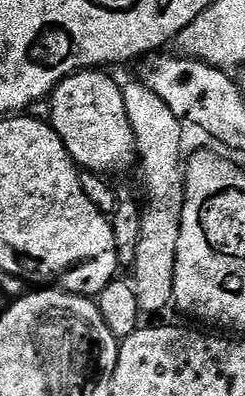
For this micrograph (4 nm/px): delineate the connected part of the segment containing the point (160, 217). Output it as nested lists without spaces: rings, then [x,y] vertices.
[[[138,79],[122,82],[123,98],[125,99],[125,111],[129,115],[129,127],[133,127],[135,136],[135,152],[138,164],[143,164],[143,185],[147,188],[147,205],[143,209],[141,219],[141,243],[137,243],[137,259],[133,266],[133,284],[137,303],[144,314],[159,313],[166,305],[172,304],[175,292],[175,264],[177,263],[177,239],[181,231],[181,211],[183,210],[183,182],[185,180],[185,152],[183,153],[183,129],[184,122],[169,111],[168,105],[161,100],[156,92],[145,87],[145,83]]]

